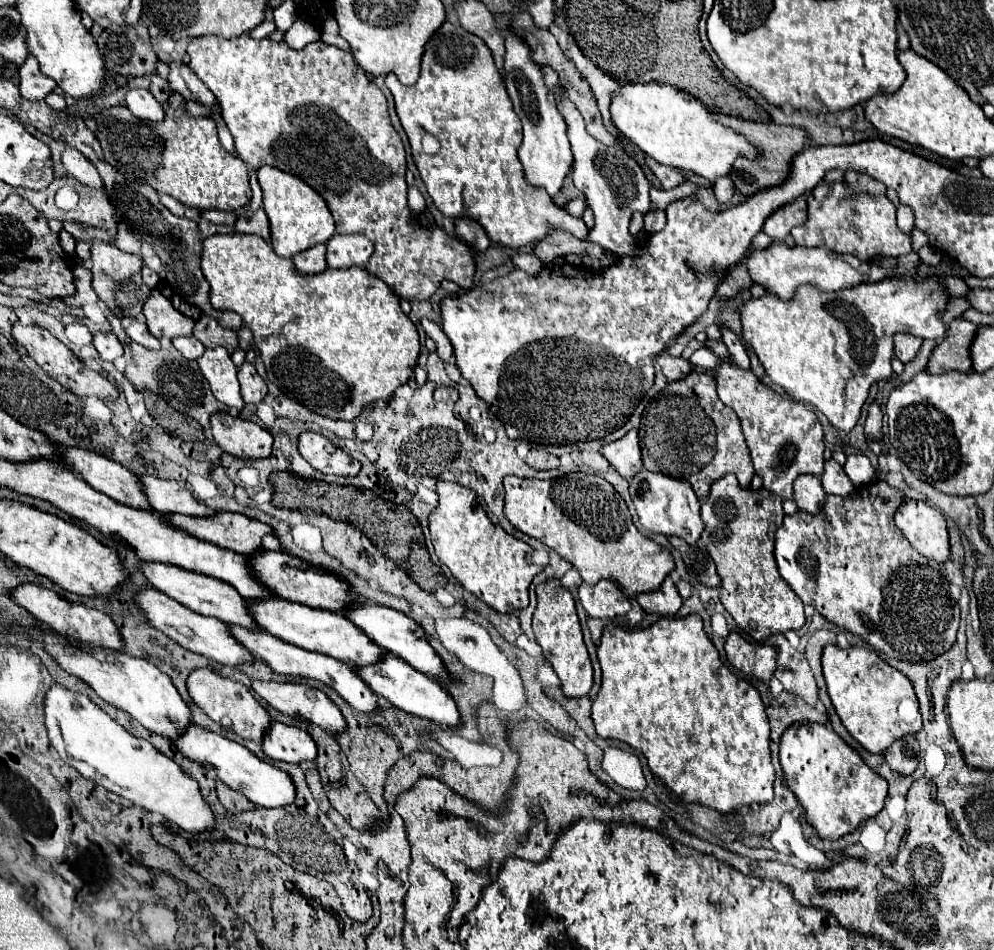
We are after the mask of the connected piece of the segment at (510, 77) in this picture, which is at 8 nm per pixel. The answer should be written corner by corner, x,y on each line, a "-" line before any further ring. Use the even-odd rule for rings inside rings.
496,13
494,23
498,33
504,37
504,45
506,45
504,83
514,103
514,111
518,113
524,127
522,131
524,139
522,139
522,145
518,147
518,157
524,165
526,181
532,185
544,187
552,197
560,191
566,173
572,169
572,151
570,151
570,141
566,137
566,121
562,113
558,113
556,99
544,83
540,65
530,59
530,47
524,41
518,41
518,37
514,37
514,31
510,29
510,15

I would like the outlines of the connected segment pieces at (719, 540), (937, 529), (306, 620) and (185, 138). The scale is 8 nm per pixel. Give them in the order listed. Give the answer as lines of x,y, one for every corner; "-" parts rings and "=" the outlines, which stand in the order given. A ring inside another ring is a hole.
734,473
718,479
712,483
710,495
702,503
702,521
706,523
706,529
702,533
702,541
706,543
706,549
710,557
714,559
718,567
718,575
722,579
720,585
720,601
724,609
734,617
736,625
744,629
754,641
764,641
772,633
786,633
786,631
798,631
806,617
804,617
804,605
800,597
790,589
790,585
780,577
776,559
774,559
774,533
782,525
784,511
782,511
782,499
776,493
770,493
768,489
750,489
740,487
=
908,499
896,511
896,525
920,555
938,563
950,559
946,519
938,507
=
268,599
268,601
250,601
250,611
254,613
256,623
276,635
278,639
292,643
296,647
302,647
306,651
316,651
330,655
342,663
348,663
352,667
366,667
382,661
384,655
388,655
386,649
376,645
362,629
358,629
352,621
344,619
342,613
326,611
326,609
312,609
308,605
290,603
286,599
=
172,93
166,109
166,119
162,123
142,121
134,117
126,105
102,107
94,113
96,121
96,137
102,145
106,161
120,173
124,173
132,181
142,181
142,185
150,185
158,193
172,195
186,207
194,209
222,209
234,211
250,203
250,175
248,167
242,159
228,153
216,135
216,123
208,117
192,117
182,109
182,95

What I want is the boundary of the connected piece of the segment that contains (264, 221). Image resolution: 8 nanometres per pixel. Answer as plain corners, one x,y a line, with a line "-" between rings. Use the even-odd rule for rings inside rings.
260,207
258,211
250,213
250,215
242,215
236,219
234,223
238,233
254,233
260,235
264,241
270,241
270,227
268,227
268,217
264,213
264,209

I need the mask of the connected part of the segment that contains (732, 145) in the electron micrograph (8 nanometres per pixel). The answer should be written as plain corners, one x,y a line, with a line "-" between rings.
630,83
612,97
610,113
616,129
632,143
636,143
640,151
648,153
662,165
692,171
708,179
712,185
718,177
730,173
738,157
758,157
756,145
752,145
734,129
722,125
720,121
714,121
714,113
704,103
674,85

